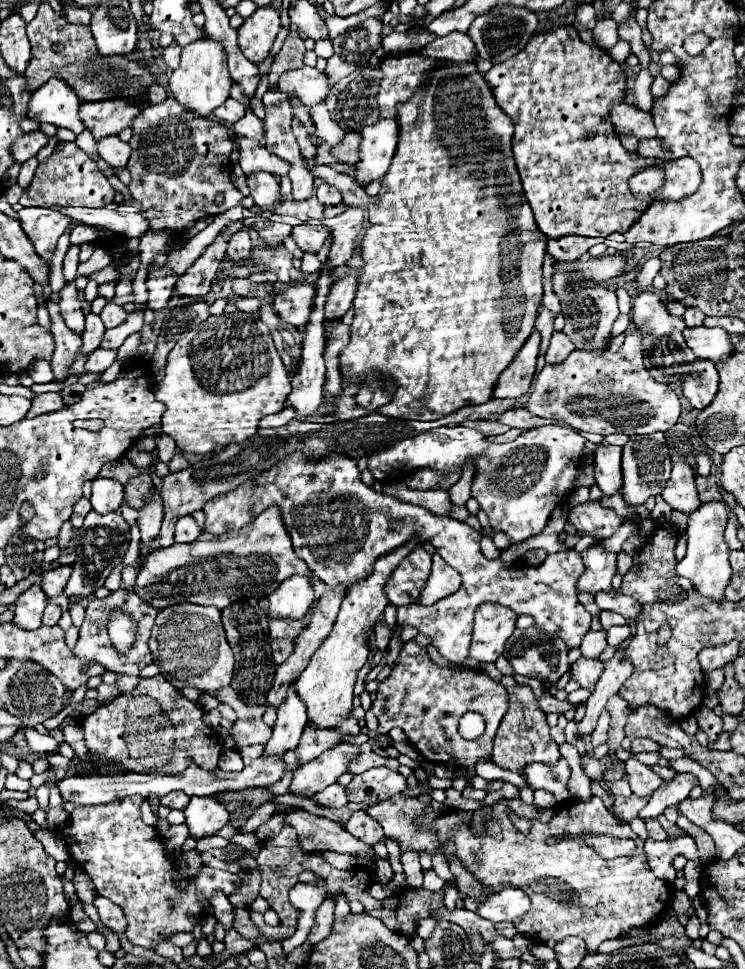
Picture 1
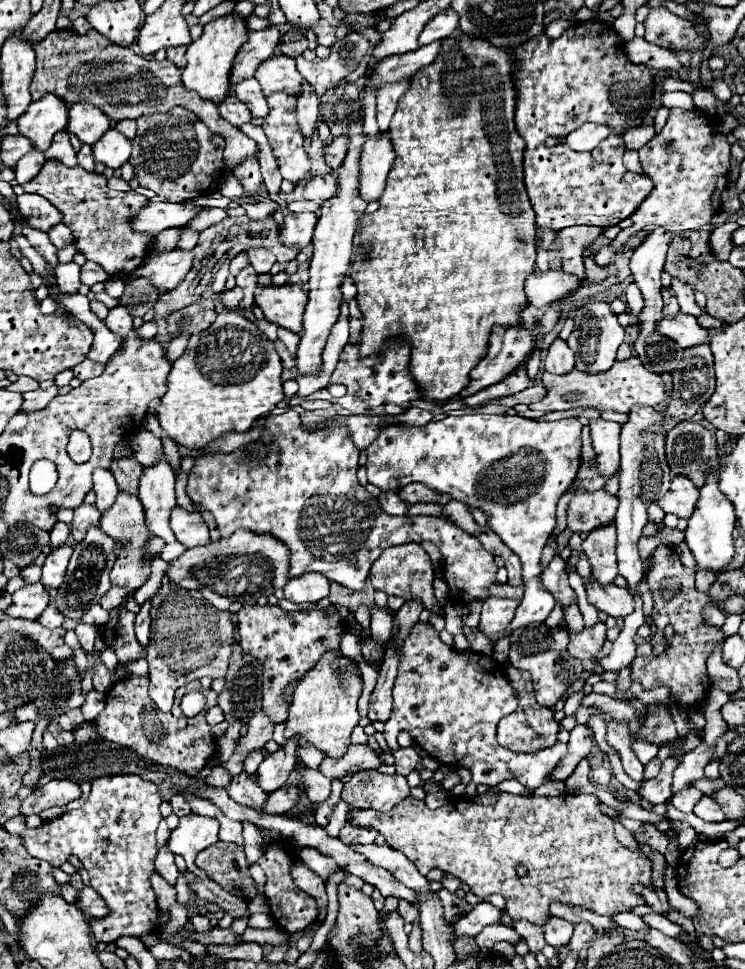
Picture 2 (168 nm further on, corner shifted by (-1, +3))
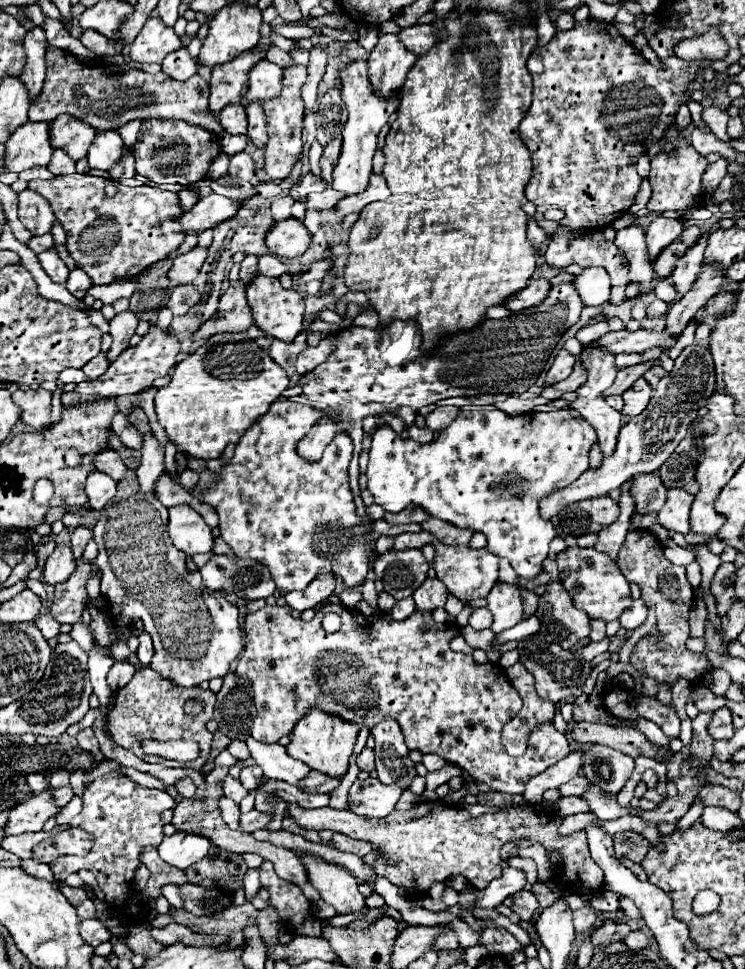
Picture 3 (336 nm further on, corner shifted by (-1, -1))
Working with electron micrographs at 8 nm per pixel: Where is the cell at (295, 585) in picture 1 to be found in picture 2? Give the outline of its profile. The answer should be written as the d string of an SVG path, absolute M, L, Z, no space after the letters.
M305 573L285 585L285 599L301 605L315 603L329 595L329 579L321 573Z

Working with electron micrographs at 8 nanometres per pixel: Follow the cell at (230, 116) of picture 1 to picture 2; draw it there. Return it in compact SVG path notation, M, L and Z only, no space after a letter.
M227 95L225 101L219 103L219 111L221 111L221 117L227 119L235 127L241 127L243 123L251 121L249 109L241 101L237 101L237 97L233 97L233 95Z

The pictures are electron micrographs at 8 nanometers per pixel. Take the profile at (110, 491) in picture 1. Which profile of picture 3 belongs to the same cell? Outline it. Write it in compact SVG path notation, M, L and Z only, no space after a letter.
M93 471L87 477L87 497L89 497L89 507L95 511L101 511L117 493L117 481L113 481L109 475L101 471Z

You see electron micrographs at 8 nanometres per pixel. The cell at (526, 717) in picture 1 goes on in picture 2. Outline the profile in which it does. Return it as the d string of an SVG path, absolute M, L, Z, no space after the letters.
M511 665L505 667L505 673L507 673L509 683L513 685L517 697L519 697L519 707L511 715L507 715L507 717L503 717L499 721L499 725L497 725L499 745L509 749L509 751L521 751L521 753L533 753L537 749L551 747L557 741L557 731L559 731L559 723L553 719L553 711L535 701L533 683L531 683L529 673L519 671L519 669L511 667Z

